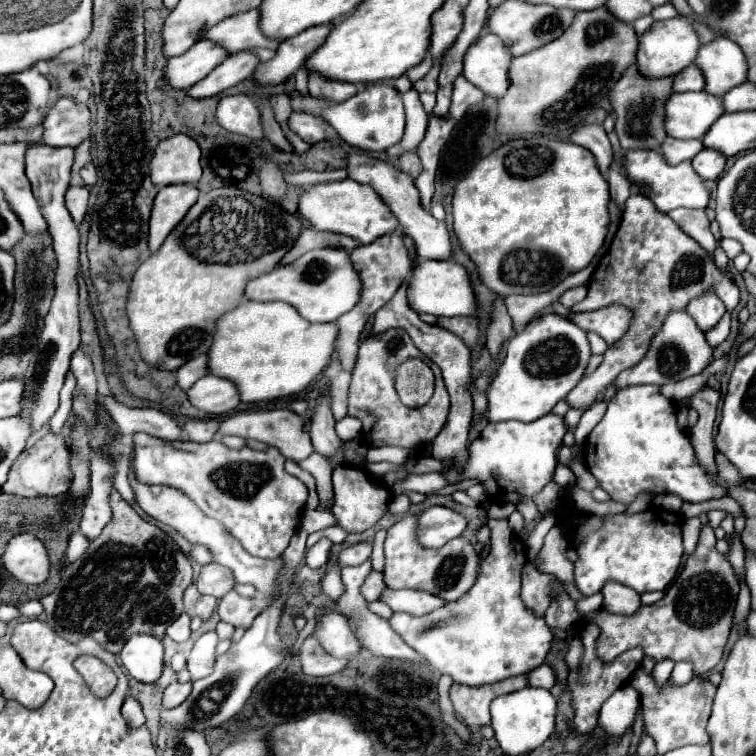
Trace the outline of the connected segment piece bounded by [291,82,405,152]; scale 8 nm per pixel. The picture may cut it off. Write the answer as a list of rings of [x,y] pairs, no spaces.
[[[373,84],[355,94],[353,98],[341,102],[341,104],[327,104],[325,100],[315,100],[315,98],[295,98],[291,100],[293,110],[297,112],[309,112],[313,116],[323,116],[335,130],[337,134],[351,146],[359,150],[369,150],[369,152],[385,152],[389,146],[397,144],[403,138],[403,128],[405,128],[405,112],[403,112],[403,102],[401,94],[393,84]]]

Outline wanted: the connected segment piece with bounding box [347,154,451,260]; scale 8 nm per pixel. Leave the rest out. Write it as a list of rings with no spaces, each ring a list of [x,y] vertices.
[[[349,154],[347,170],[349,170],[349,178],[357,180],[359,184],[369,184],[371,188],[375,188],[375,192],[379,192],[379,196],[383,196],[383,202],[391,208],[391,212],[395,212],[401,230],[407,236],[411,236],[411,240],[415,242],[415,250],[419,258],[425,258],[425,260],[451,258],[451,240],[449,240],[445,222],[435,220],[429,214],[429,210],[423,208],[423,204],[419,204],[419,192],[413,180],[405,172],[399,172],[393,164],[367,154]]]

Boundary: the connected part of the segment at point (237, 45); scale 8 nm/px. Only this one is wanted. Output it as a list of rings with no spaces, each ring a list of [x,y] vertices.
[[[249,10],[243,14],[229,16],[227,20],[221,20],[219,24],[207,28],[201,32],[203,40],[211,40],[219,44],[221,48],[227,48],[227,52],[239,52],[249,46],[263,46],[275,50],[279,42],[265,38],[259,32],[259,10]]]

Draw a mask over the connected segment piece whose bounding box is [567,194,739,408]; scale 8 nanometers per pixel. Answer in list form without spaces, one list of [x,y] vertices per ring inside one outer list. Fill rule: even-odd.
[[[631,194],[625,202],[623,218],[611,248],[601,258],[589,280],[589,292],[585,300],[571,308],[573,312],[591,312],[609,304],[623,304],[633,312],[631,328],[621,340],[607,348],[599,368],[569,392],[567,402],[573,408],[589,406],[597,392],[611,384],[619,372],[633,368],[639,364],[639,360],[643,360],[647,348],[651,346],[651,336],[659,332],[667,312],[685,308],[693,298],[699,298],[707,292],[715,292],[723,300],[727,312],[739,304],[739,288],[727,274],[721,272],[711,254],[701,244],[691,240],[691,236],[683,234],[681,228],[667,214],[659,212],[647,196]]]

